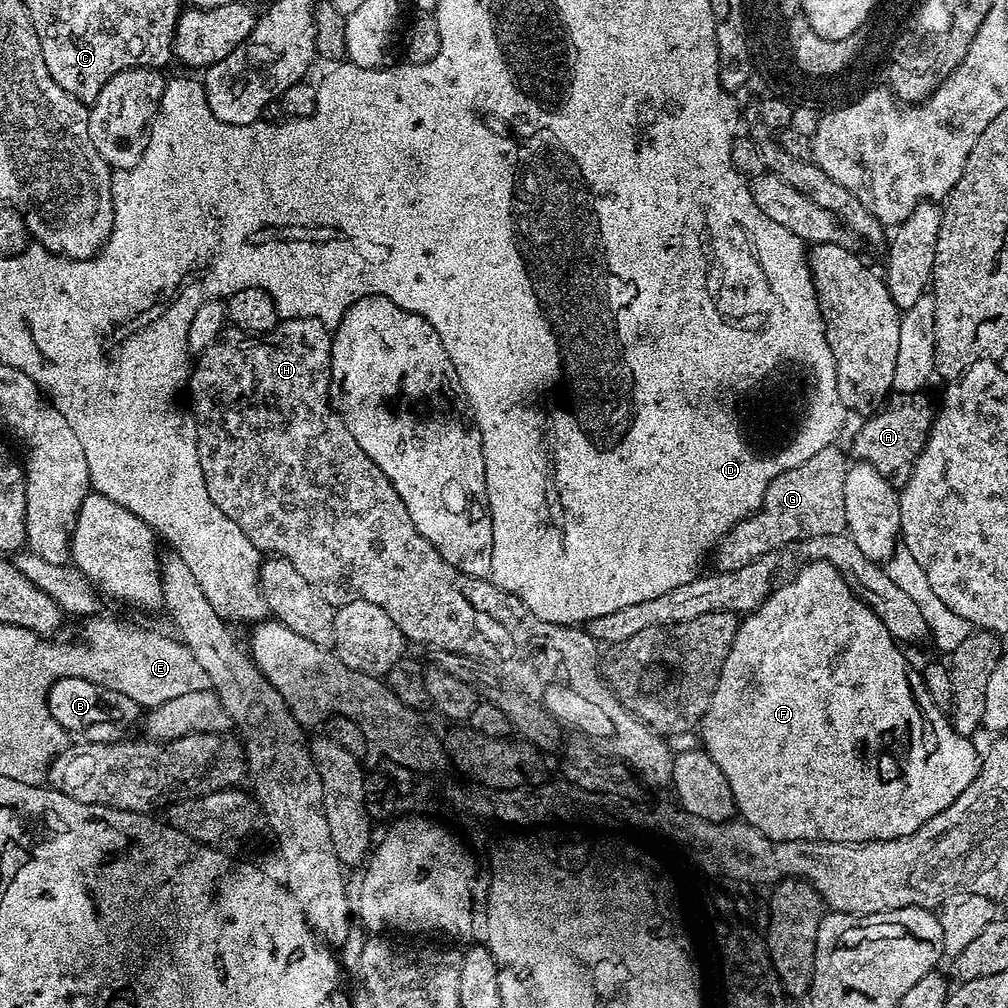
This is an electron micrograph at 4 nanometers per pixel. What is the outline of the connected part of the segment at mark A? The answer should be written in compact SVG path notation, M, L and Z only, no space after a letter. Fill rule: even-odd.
M898 392L887 397L888 405L881 412L876 412L856 432L852 440L852 452L855 459L861 464L868 464L875 472L886 478L900 467L909 463L910 457L917 451L927 429L931 409L923 400L923 395L910 392ZM909 455L909 456L908 456Z

